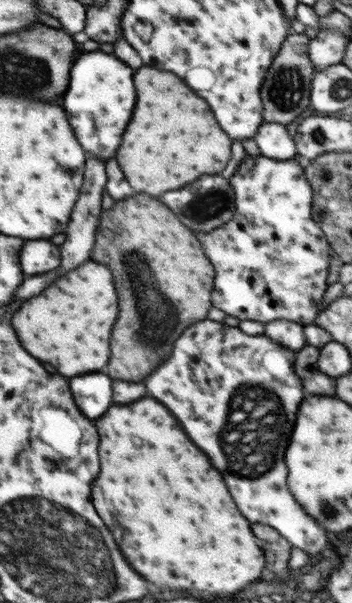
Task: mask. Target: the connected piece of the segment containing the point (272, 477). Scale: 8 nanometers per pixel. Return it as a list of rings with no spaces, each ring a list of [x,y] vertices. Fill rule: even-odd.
[[[205,318],[181,333],[173,343],[171,355],[147,377],[145,383],[151,397],[161,401],[179,419],[189,439],[223,475],[239,511],[253,523],[261,521],[274,527],[291,548],[301,549],[311,557],[326,549],[327,531],[291,495],[287,487],[287,465],[283,461],[295,427],[297,405],[303,401],[303,384],[293,367],[295,355],[293,350],[273,342],[264,333],[251,336],[238,327]]]

